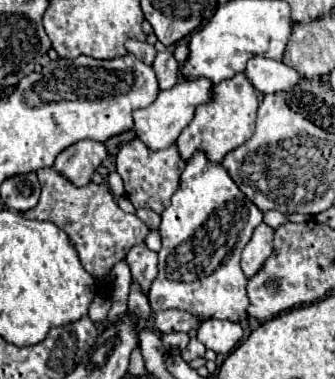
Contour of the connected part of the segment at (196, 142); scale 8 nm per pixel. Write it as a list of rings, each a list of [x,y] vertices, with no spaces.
[[[238,73],[226,81],[220,81],[214,89],[214,99],[208,105],[196,107],[194,119],[180,133],[180,137],[176,141],[180,157],[184,161],[190,161],[190,157],[196,151],[202,151],[202,153],[206,153],[206,157],[210,157],[210,163],[218,165],[226,157],[226,153],[240,147],[242,143],[246,143],[252,137],[254,123],[256,123],[256,109],[258,109],[256,89],[248,83],[248,79],[242,73]]]

